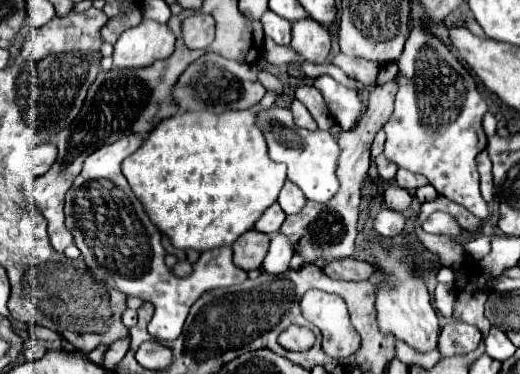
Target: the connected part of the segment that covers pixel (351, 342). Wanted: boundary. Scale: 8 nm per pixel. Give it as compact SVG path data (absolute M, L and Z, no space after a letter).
M309 290L303 294L299 306L301 314L321 330L322 349L327 355L347 358L359 350L361 338L349 322L343 298L321 290Z

